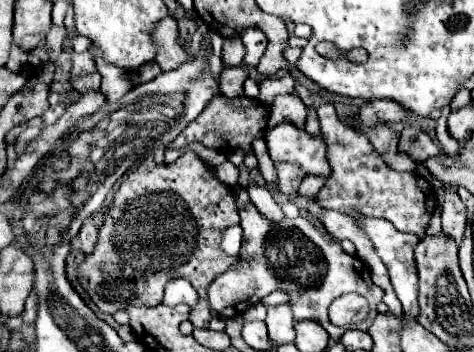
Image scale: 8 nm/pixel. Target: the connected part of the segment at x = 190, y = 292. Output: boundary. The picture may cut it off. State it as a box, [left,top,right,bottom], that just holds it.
[164,279,198,307]

